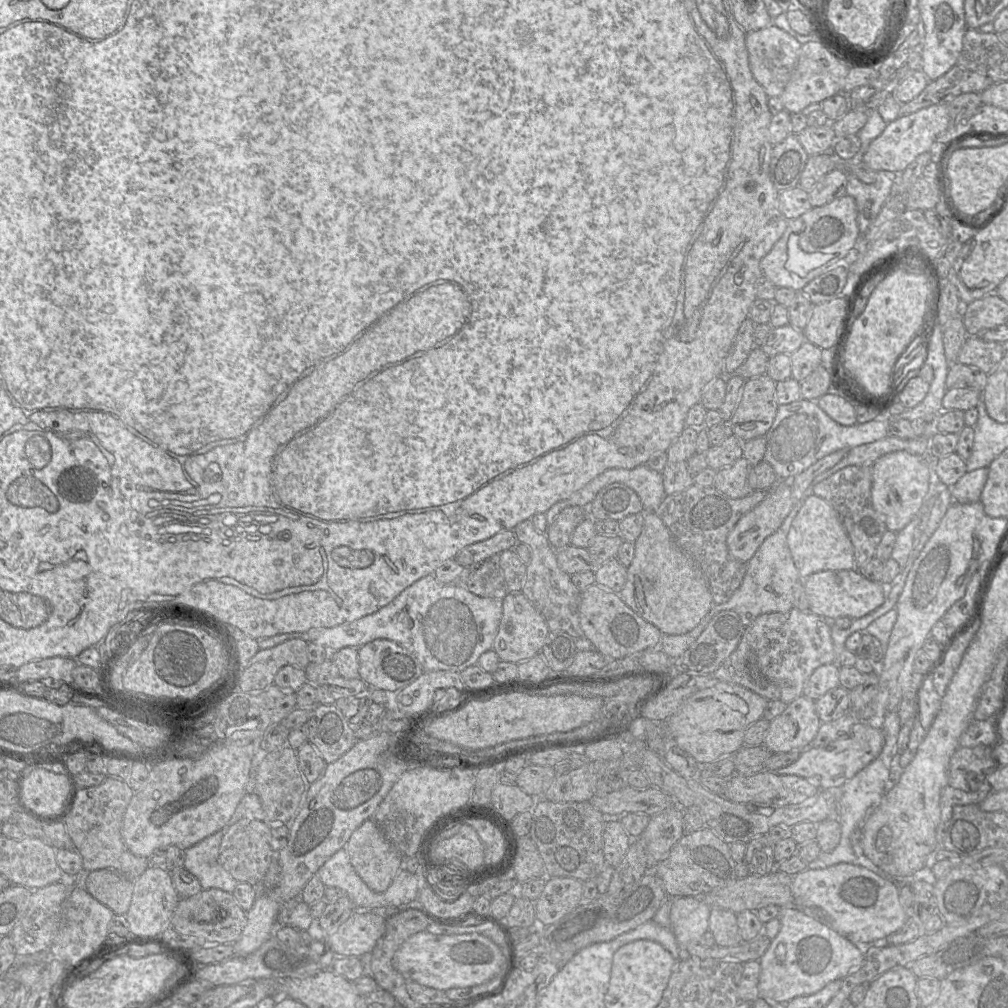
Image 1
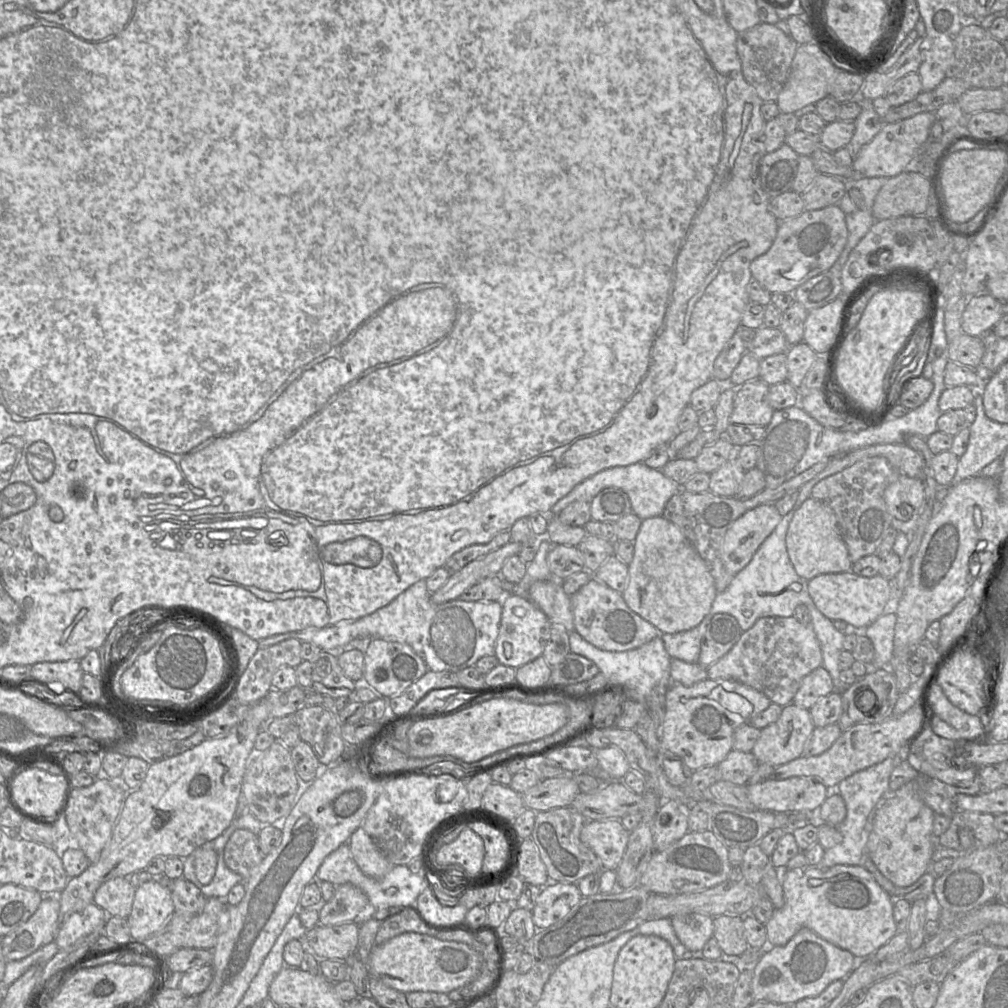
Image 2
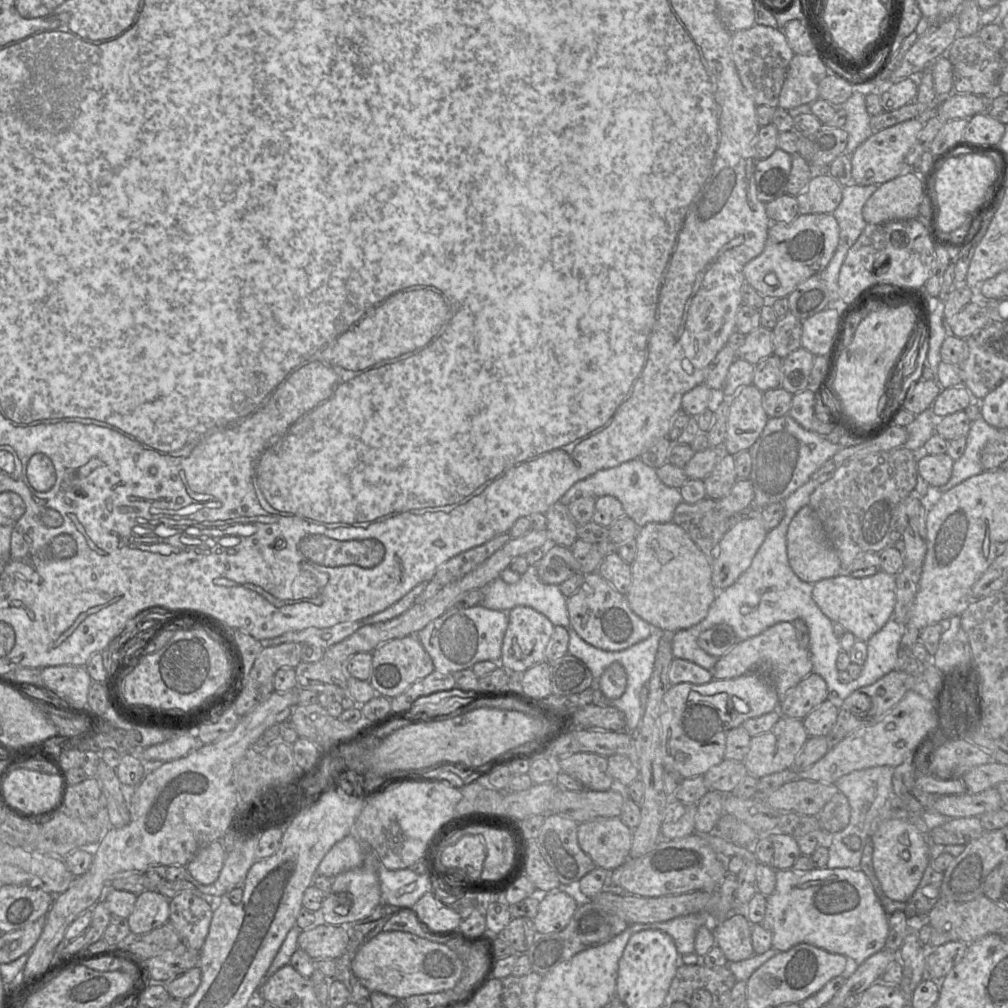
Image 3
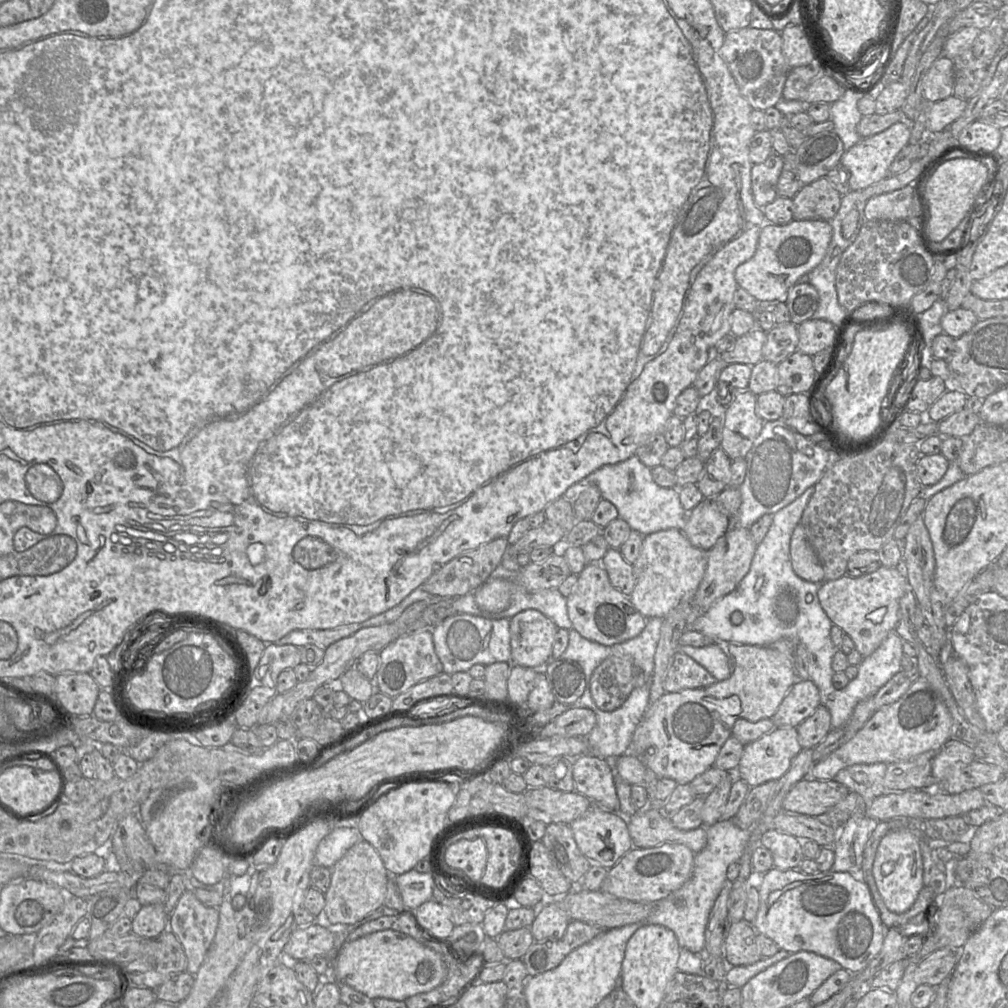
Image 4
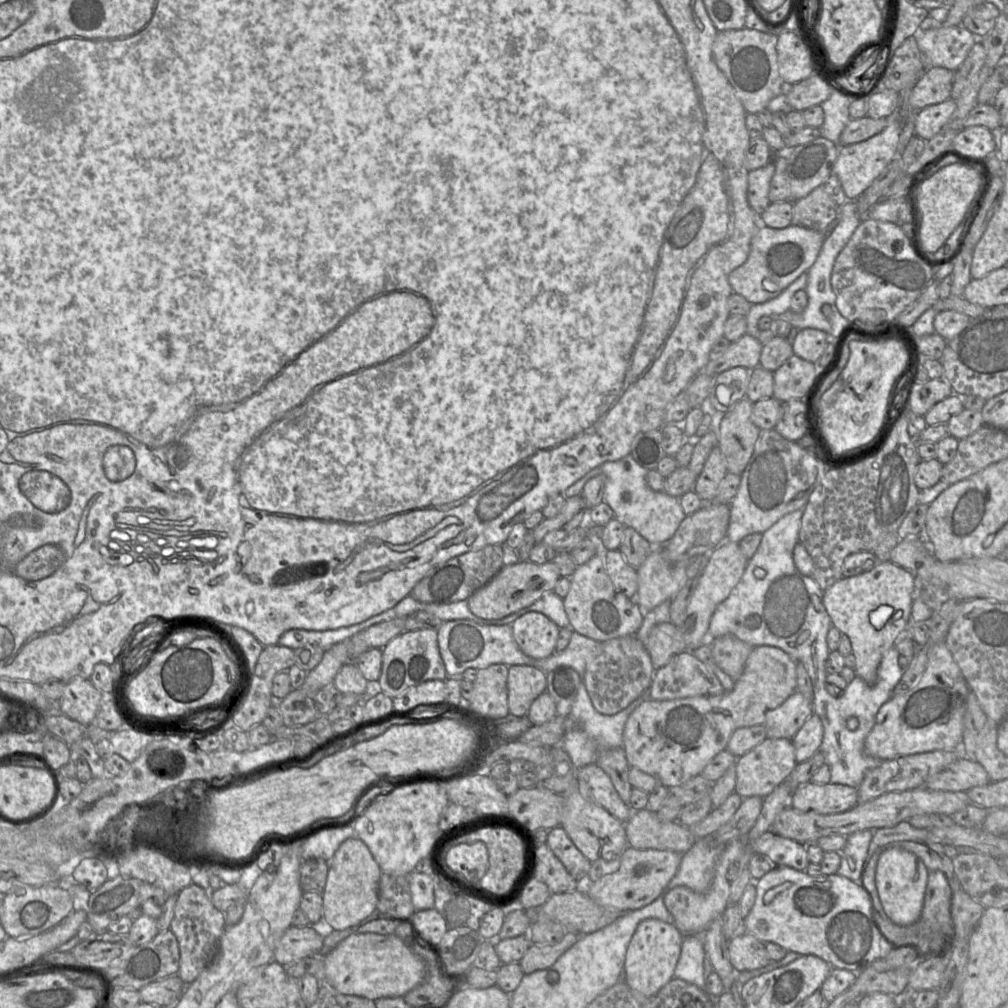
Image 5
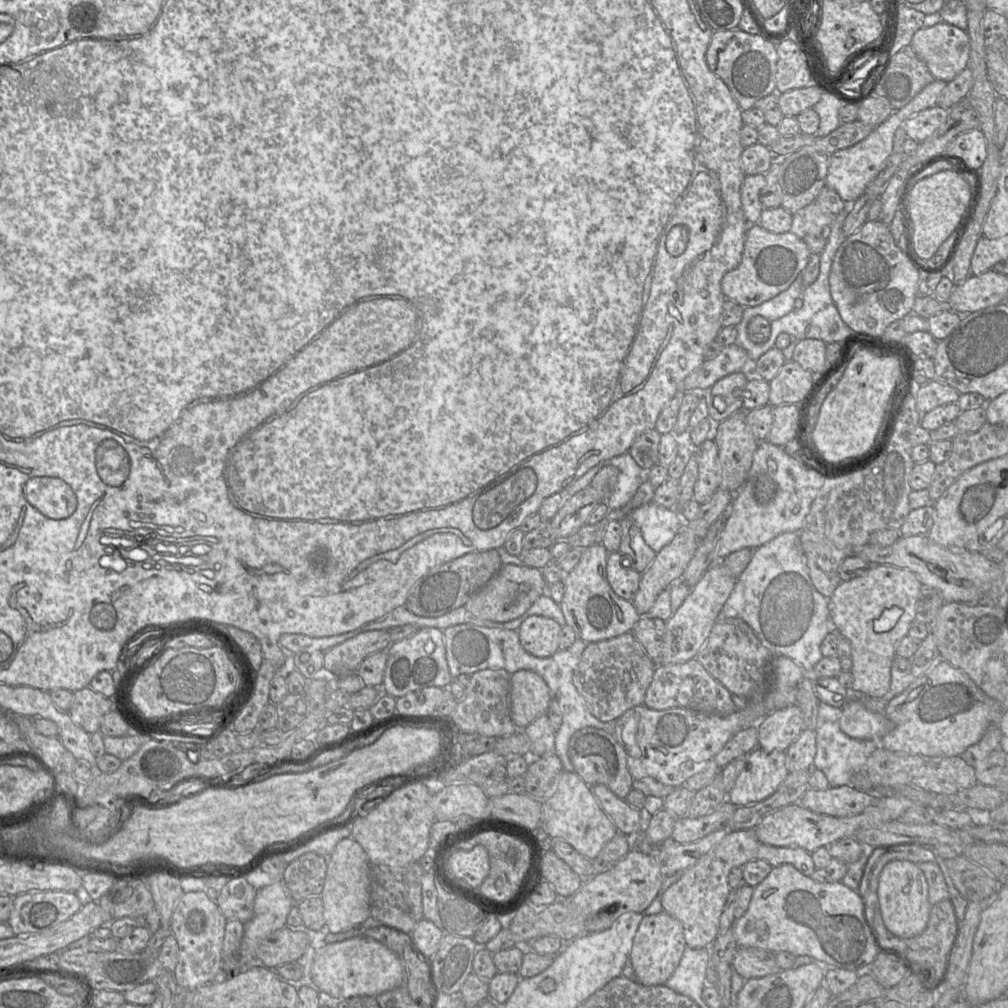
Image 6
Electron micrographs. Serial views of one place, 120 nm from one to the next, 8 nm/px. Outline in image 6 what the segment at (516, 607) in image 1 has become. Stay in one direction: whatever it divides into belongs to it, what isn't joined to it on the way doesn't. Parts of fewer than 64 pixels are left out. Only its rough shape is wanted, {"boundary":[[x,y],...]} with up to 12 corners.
{"boundary":[[531,615],[517,632],[523,648],[546,658],[559,650],[562,626]]}

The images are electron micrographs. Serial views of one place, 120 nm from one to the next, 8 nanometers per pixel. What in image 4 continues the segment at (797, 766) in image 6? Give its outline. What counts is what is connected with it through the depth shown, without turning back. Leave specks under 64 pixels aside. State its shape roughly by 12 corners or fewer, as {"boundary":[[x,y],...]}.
{"boundary":[[824,705],[797,727],[803,749],[815,748],[831,730]]}

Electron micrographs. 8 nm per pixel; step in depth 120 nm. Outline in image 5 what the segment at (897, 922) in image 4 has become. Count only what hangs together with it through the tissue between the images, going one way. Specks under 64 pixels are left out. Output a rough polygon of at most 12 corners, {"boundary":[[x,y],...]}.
{"boundary":[[928,871],[923,909],[909,926],[881,912],[887,947],[913,946],[921,958],[947,952],[954,928],[952,890]]}

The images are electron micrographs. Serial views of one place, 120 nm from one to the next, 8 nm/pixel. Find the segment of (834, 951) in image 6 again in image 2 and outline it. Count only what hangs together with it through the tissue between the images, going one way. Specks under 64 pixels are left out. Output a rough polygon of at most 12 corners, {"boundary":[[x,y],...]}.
{"boundary":[[862,866],[785,870],[770,947],[807,928],[866,959],[897,934]]}

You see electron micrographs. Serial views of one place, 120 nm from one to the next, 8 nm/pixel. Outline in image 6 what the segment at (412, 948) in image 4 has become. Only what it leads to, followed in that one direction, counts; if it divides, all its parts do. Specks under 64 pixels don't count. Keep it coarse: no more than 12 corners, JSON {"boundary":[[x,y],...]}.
{"boundary":[[364,934],[315,955],[312,987],[337,999],[399,987],[399,955]]}

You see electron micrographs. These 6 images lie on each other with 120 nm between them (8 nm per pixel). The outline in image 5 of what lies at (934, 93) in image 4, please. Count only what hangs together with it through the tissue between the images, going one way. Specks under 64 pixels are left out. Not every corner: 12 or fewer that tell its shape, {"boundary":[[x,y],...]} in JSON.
{"boundary":[[927,68],[911,90],[914,110],[951,98],[954,72]]}

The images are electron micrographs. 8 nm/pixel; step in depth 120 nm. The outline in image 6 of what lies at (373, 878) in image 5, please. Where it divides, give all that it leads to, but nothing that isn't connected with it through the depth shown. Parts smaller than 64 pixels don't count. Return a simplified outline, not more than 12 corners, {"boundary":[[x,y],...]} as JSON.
{"boundary":[[351,836],[327,859],[323,916],[331,933],[370,916],[368,856]]}

